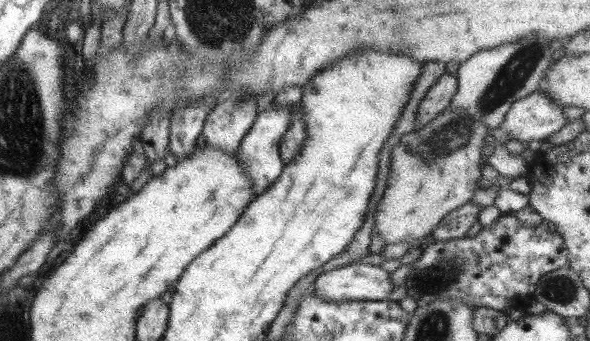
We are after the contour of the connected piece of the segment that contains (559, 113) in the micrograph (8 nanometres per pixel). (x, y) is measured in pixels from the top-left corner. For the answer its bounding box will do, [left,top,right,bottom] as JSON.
[499,90,568,142]

